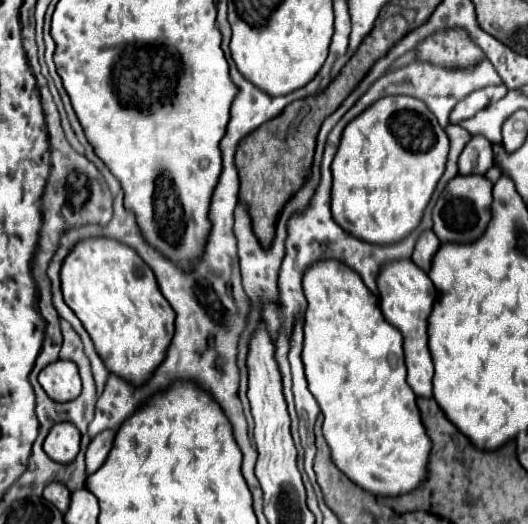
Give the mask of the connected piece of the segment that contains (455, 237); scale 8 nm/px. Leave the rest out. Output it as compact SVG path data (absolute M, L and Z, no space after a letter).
M454 176L446 188L442 190L436 206L432 210L434 220L434 234L440 242L474 242L486 230L490 222L490 204L492 204L492 182L486 176Z

